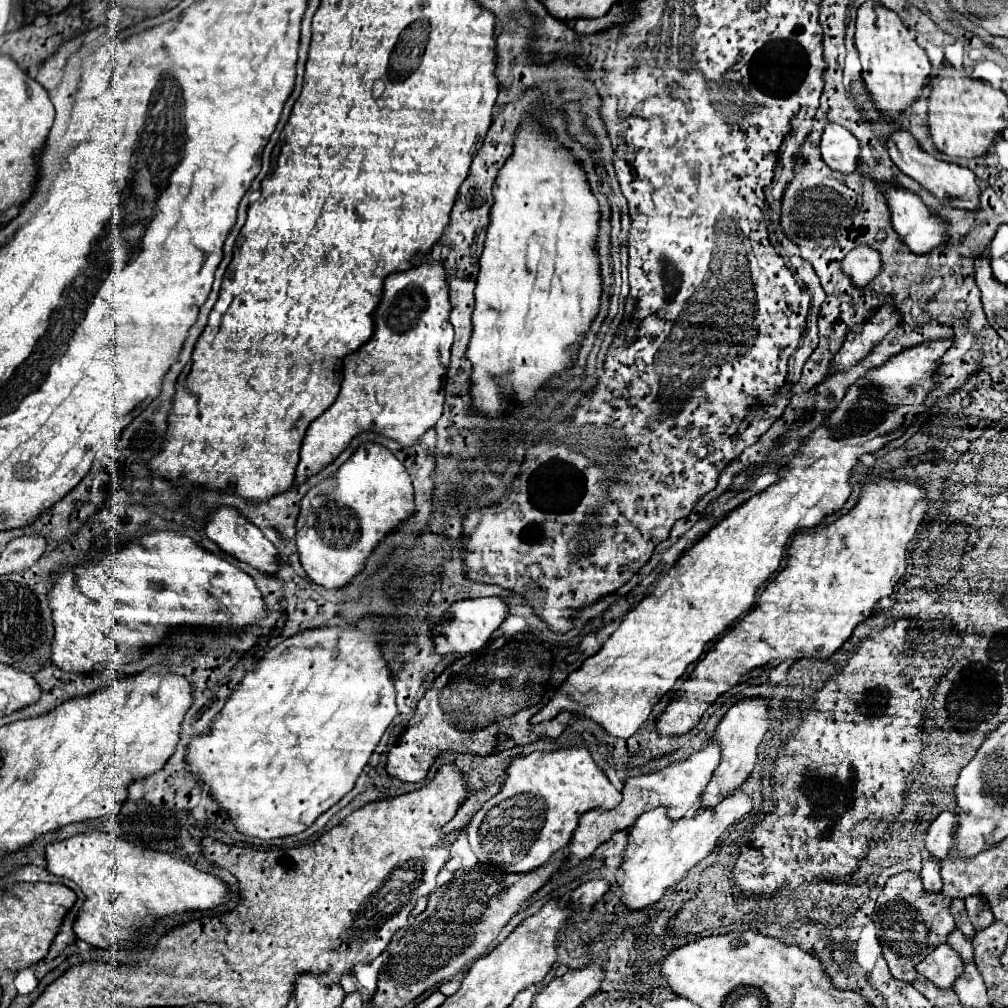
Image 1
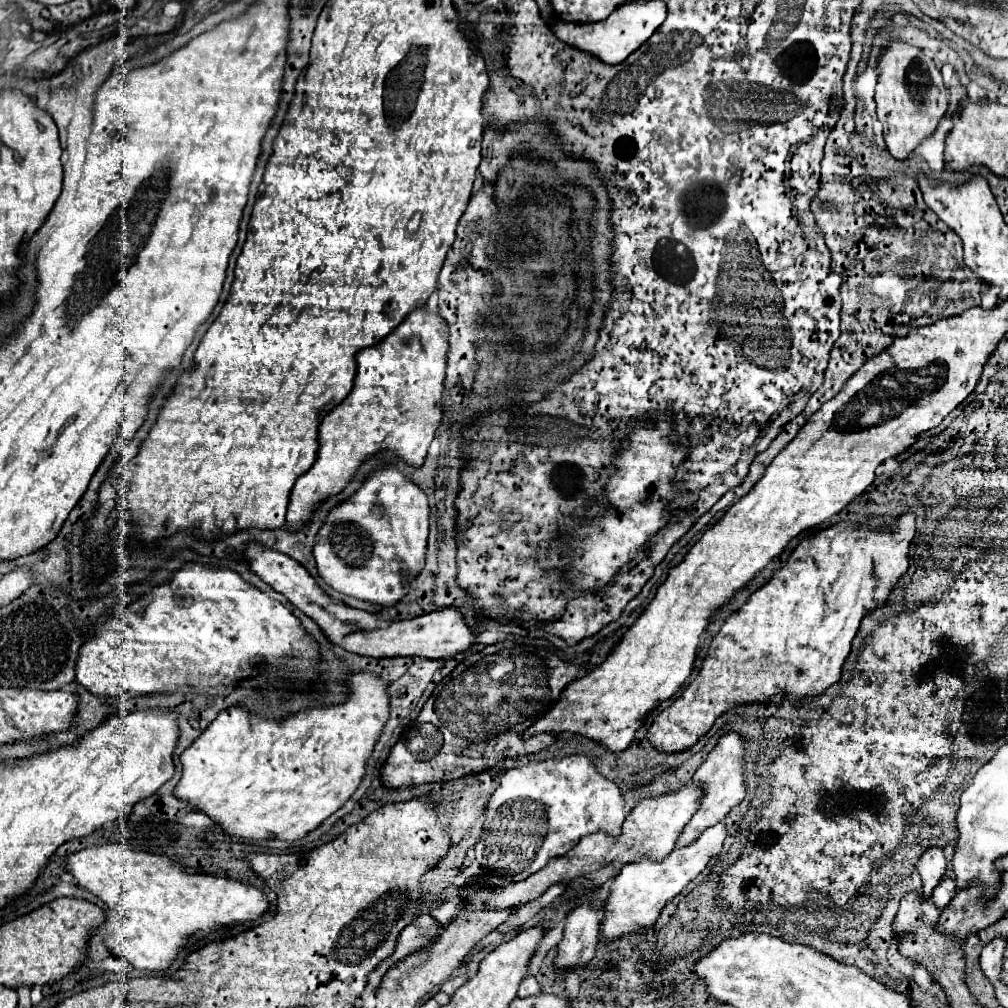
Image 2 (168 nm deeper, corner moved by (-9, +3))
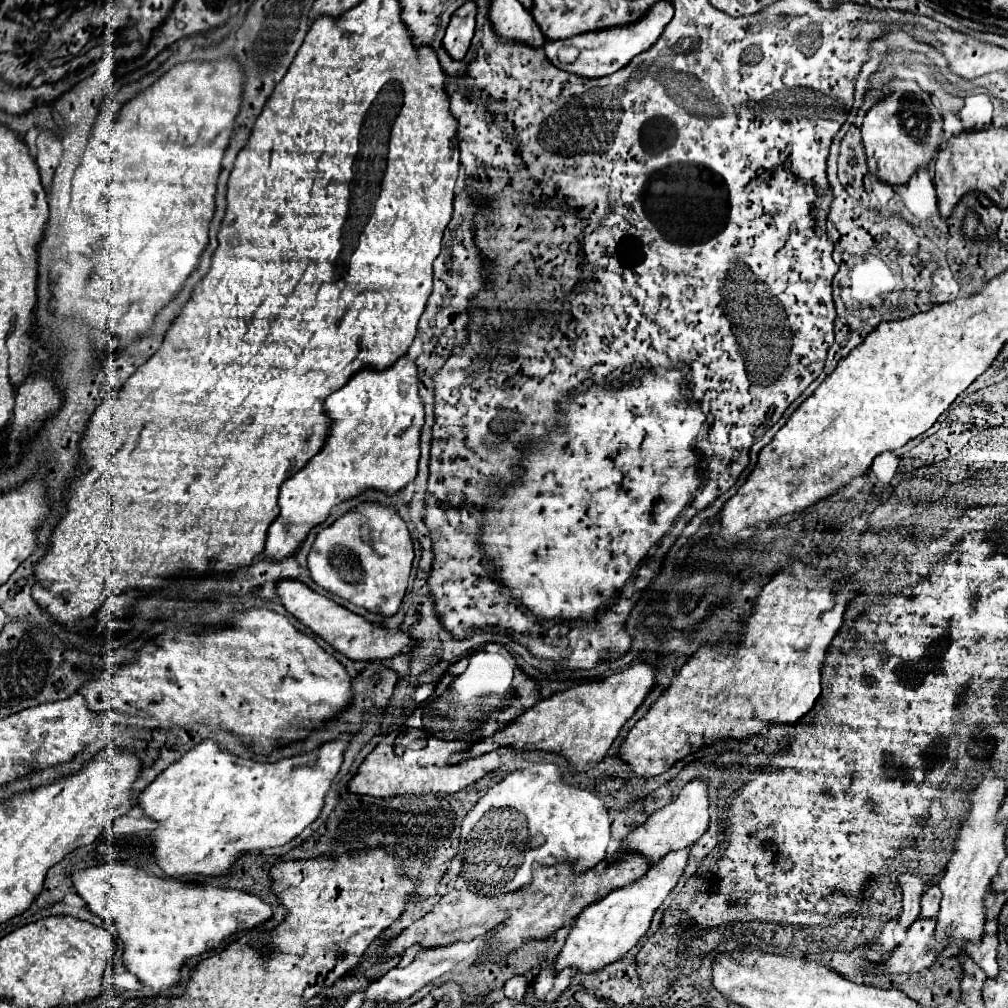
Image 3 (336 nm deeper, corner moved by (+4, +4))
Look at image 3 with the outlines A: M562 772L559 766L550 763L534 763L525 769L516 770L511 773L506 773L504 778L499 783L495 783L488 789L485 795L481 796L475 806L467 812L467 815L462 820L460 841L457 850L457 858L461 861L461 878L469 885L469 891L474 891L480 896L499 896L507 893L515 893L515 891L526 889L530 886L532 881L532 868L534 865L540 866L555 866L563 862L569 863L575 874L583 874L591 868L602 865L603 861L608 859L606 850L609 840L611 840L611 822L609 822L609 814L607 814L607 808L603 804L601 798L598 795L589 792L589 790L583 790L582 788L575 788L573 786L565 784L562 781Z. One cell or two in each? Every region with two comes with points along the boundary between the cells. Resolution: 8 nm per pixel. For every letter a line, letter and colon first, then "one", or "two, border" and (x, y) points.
A: one

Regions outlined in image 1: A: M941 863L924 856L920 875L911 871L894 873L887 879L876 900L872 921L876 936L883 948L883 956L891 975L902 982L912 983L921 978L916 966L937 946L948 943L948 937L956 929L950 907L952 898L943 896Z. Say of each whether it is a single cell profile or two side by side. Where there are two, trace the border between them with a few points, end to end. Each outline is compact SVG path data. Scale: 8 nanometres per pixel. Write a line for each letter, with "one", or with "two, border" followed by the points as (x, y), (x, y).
A: two, border (920, 875), (922, 886), (927, 891), (940, 893)

